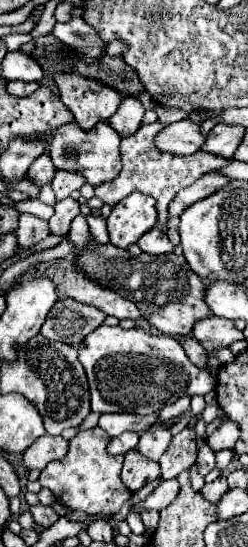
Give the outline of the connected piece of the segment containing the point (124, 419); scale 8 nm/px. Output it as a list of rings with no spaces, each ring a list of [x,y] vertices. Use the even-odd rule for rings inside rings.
[[[106,413],[100,415],[98,425],[110,435],[110,437],[118,437],[124,431],[136,431],[136,433],[144,433],[148,429],[152,429],[158,423],[158,413],[152,415],[134,415],[134,413]]]

